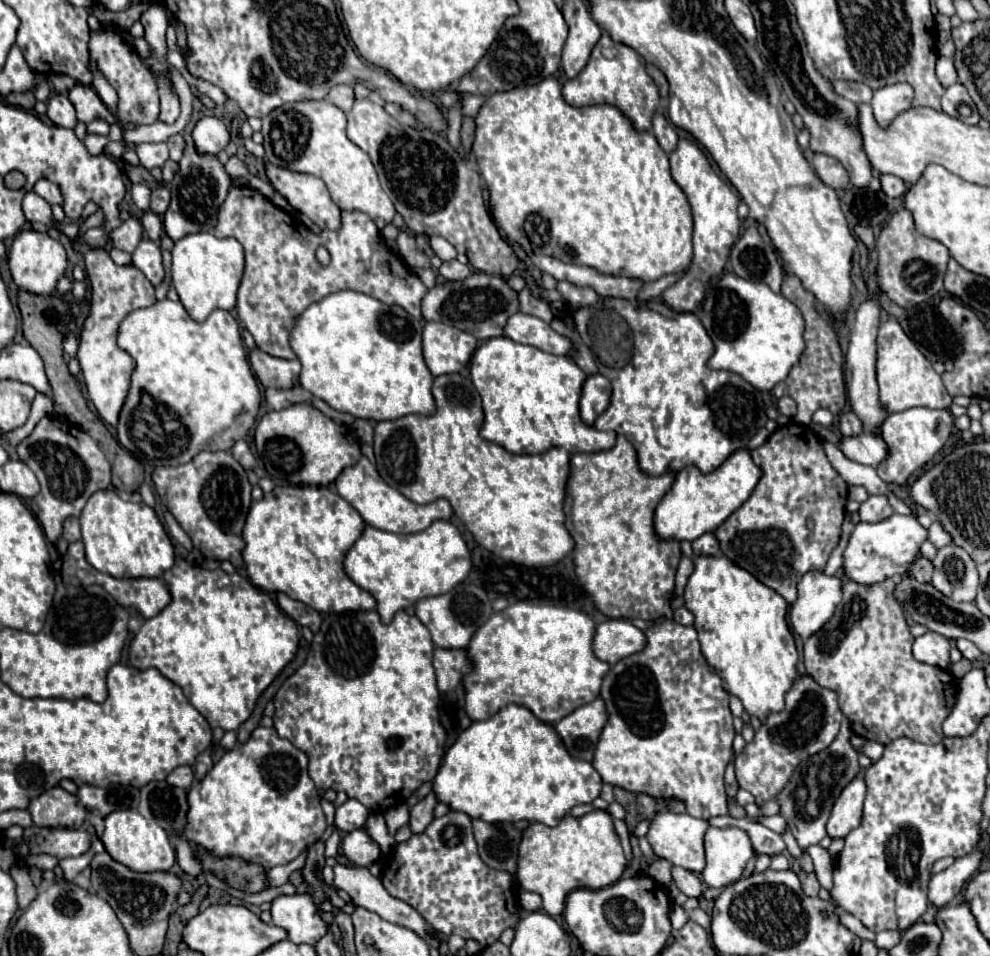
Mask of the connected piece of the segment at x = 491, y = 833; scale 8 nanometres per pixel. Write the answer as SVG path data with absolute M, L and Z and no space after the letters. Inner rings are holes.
M474 820L474 836L478 842L478 854L482 862L494 870L510 872L516 876L518 866L518 844L522 832L530 824L528 820L520 822L484 822Z

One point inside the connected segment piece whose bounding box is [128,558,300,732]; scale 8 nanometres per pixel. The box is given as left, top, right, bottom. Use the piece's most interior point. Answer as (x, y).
(223, 642)

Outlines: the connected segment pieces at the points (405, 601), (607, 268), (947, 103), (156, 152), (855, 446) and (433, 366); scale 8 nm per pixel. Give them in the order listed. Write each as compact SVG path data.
M438 520L416 534L392 534L366 526L364 534L348 550L344 570L360 588L376 598L382 624L390 624L398 610L414 606L416 600L446 594L464 582L472 570L472 558L452 522Z
M554 76L544 78L542 82L538 82L534 86L519 86L508 92L496 92L486 98L484 106L480 108L480 112L476 116L476 138L474 138L472 150L476 154L480 174L488 184L490 206L492 206L492 214L494 214L494 220L496 220L500 232L504 236L508 236L512 242L518 242L524 252L554 256L568 264L592 266L602 274L622 274L622 276L630 276L630 278L640 278L644 282L658 280L666 274L682 272L692 264L692 212L690 212L686 194L670 176L668 154L660 148L660 144L656 142L656 138L650 130L644 130L644 132L636 130L632 120L628 116L624 116L616 106L596 104L596 106L574 108L564 102L562 86Z
M960 82L954 84L954 86L950 86L950 88L946 88L946 92L944 92L944 96L942 96L942 110L944 110L946 114L954 116L954 118L960 118L960 114L958 114L958 104L974 106L972 98L968 96L966 88L964 88Z
M138 144L136 154L140 158L140 164L144 168L162 168L164 162L168 160L168 146L166 144Z
M870 432L852 436L852 438L842 438L840 450L844 452L846 458L872 468L876 468L888 456L886 442L880 436L874 436Z
M442 322L424 324L424 360L434 376L462 372L476 350L476 338Z

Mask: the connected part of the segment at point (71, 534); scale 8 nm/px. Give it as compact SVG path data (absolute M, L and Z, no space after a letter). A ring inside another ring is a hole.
M68 518L66 522L64 522L64 540L68 540L68 542L76 542L76 540L80 540L80 522L78 522L78 518Z

